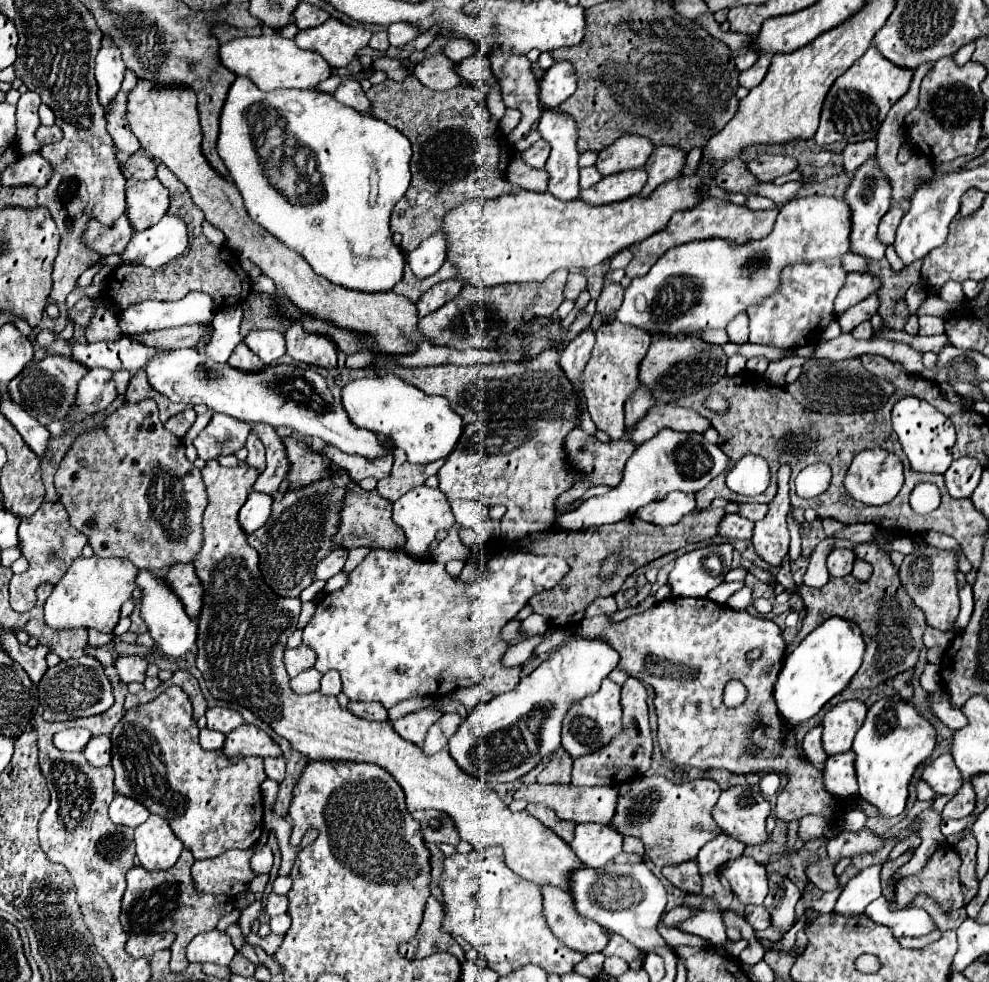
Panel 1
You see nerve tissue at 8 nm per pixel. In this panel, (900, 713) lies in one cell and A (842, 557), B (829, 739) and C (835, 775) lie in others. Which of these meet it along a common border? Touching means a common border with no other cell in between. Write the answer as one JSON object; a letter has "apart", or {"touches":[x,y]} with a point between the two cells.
{"A":"apart","B":{"touches":[858,729]},"C":{"touches":[854,773]}}

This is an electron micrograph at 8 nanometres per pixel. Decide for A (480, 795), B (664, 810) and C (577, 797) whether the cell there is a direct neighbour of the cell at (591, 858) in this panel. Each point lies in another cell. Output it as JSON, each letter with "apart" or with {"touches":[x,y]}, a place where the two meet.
{"A":{"touches":[575,855]},"B":{"touches":[616,830]},"C":{"touches":[592,822]}}

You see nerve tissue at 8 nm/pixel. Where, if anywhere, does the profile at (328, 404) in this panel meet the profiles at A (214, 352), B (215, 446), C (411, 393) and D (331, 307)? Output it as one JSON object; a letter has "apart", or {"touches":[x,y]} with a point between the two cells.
{"A":{"touches":[213,359]},"B":{"touches":[233,417]},"C":{"touches":[357,425]},"D":"apart"}

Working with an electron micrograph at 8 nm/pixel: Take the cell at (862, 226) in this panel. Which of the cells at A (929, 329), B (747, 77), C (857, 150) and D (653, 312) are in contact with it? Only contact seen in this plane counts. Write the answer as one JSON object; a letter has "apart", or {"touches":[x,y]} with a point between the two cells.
{"A":"apart","B":"apart","C":{"touches":[863,163]},"D":{"touches":[851,222]}}

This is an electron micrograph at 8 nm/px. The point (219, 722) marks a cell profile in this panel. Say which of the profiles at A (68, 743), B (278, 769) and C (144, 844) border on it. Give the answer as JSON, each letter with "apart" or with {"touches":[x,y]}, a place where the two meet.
{"A":"apart","B":"apart","C":"apart"}

